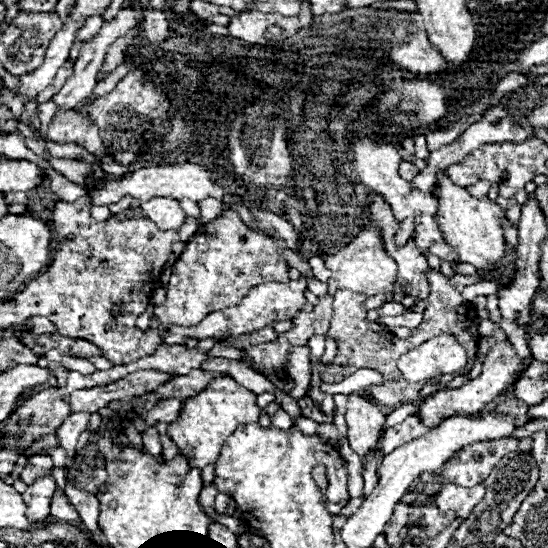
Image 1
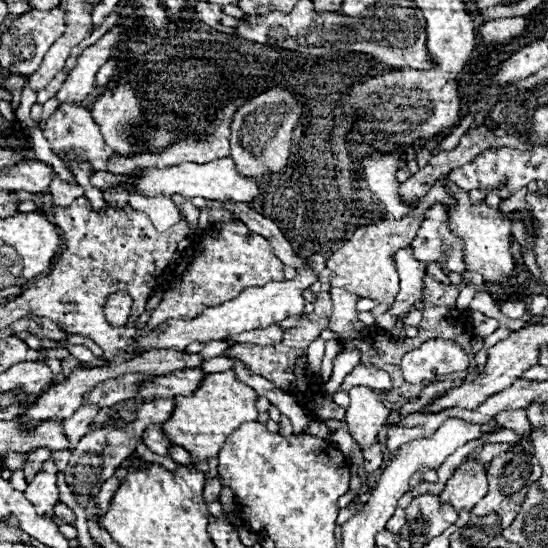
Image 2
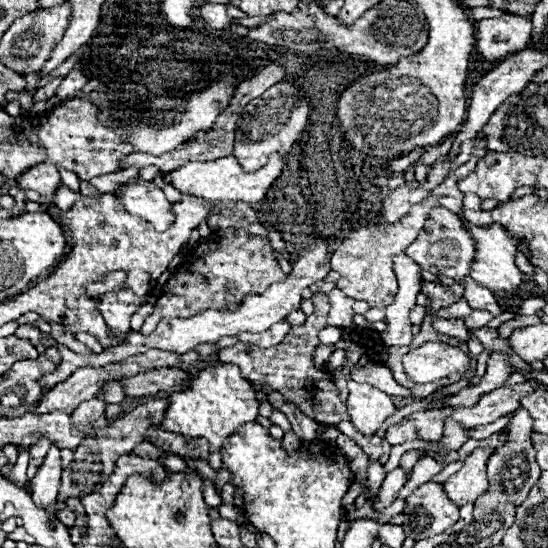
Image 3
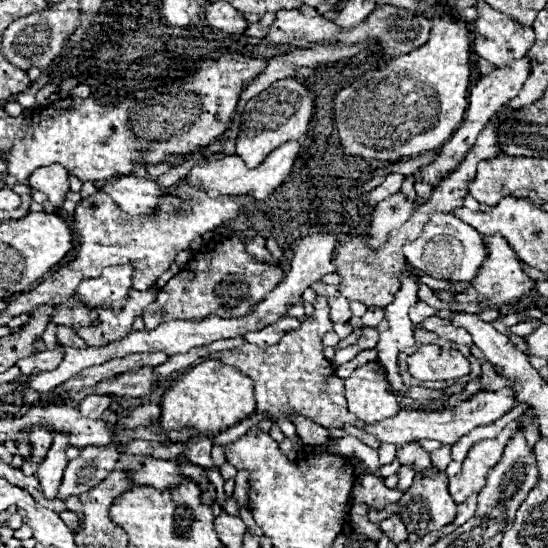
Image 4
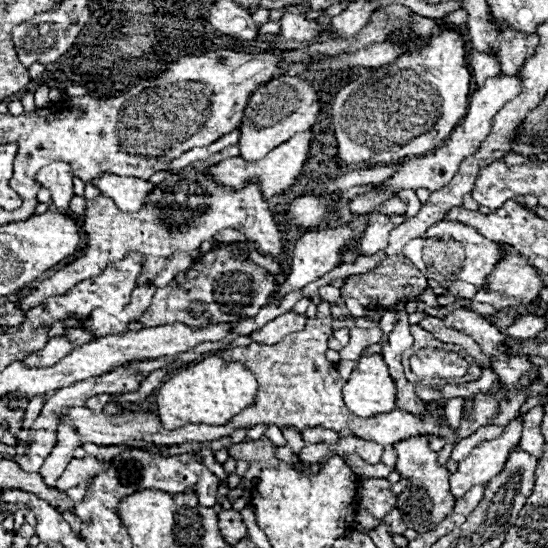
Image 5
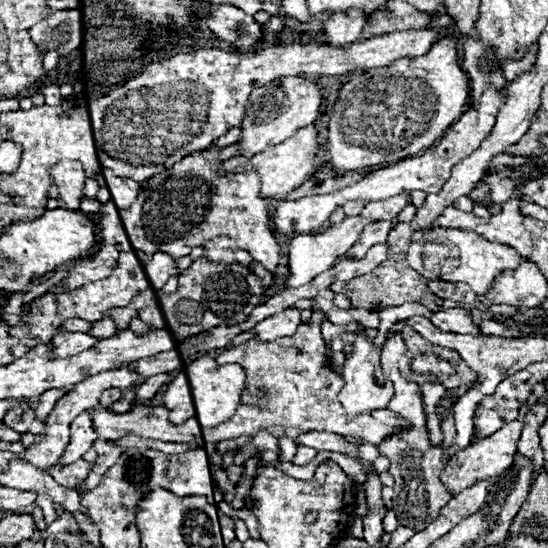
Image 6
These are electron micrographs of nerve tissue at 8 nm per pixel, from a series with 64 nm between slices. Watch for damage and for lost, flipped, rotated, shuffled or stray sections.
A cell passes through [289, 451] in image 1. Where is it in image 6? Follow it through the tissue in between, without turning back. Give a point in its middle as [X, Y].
[281, 503]

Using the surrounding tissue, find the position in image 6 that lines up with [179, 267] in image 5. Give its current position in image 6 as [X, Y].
[169, 269]

